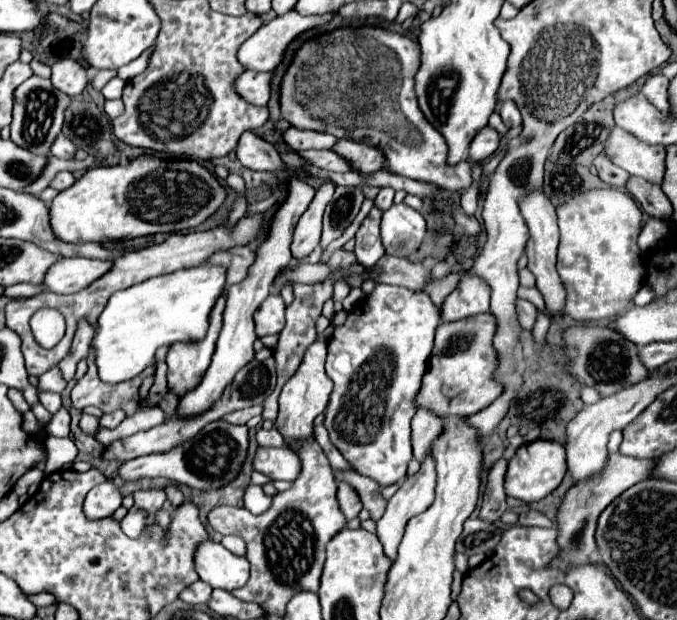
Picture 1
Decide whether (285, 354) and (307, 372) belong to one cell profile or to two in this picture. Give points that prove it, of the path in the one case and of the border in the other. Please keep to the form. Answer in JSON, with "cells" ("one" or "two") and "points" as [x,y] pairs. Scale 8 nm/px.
{"cells":"two","points":[[276,426],[280,393],[288,379],[294,375],[296,369],[300,366],[306,349],[317,340]]}

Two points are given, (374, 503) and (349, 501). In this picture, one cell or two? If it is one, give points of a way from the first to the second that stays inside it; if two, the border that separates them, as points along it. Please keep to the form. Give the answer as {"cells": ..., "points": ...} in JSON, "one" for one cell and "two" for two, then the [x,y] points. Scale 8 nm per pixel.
{"cells":"two","points":[[342,481],[349,483],[354,488],[354,491],[360,496],[363,508]]}

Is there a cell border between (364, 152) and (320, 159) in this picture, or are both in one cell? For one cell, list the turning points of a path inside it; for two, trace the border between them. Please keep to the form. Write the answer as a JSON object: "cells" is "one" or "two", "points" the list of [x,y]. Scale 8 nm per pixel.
{"cells":"two","points":[[333,150],[336,153],[338,153],[338,155],[345,157],[352,164],[353,170]]}

